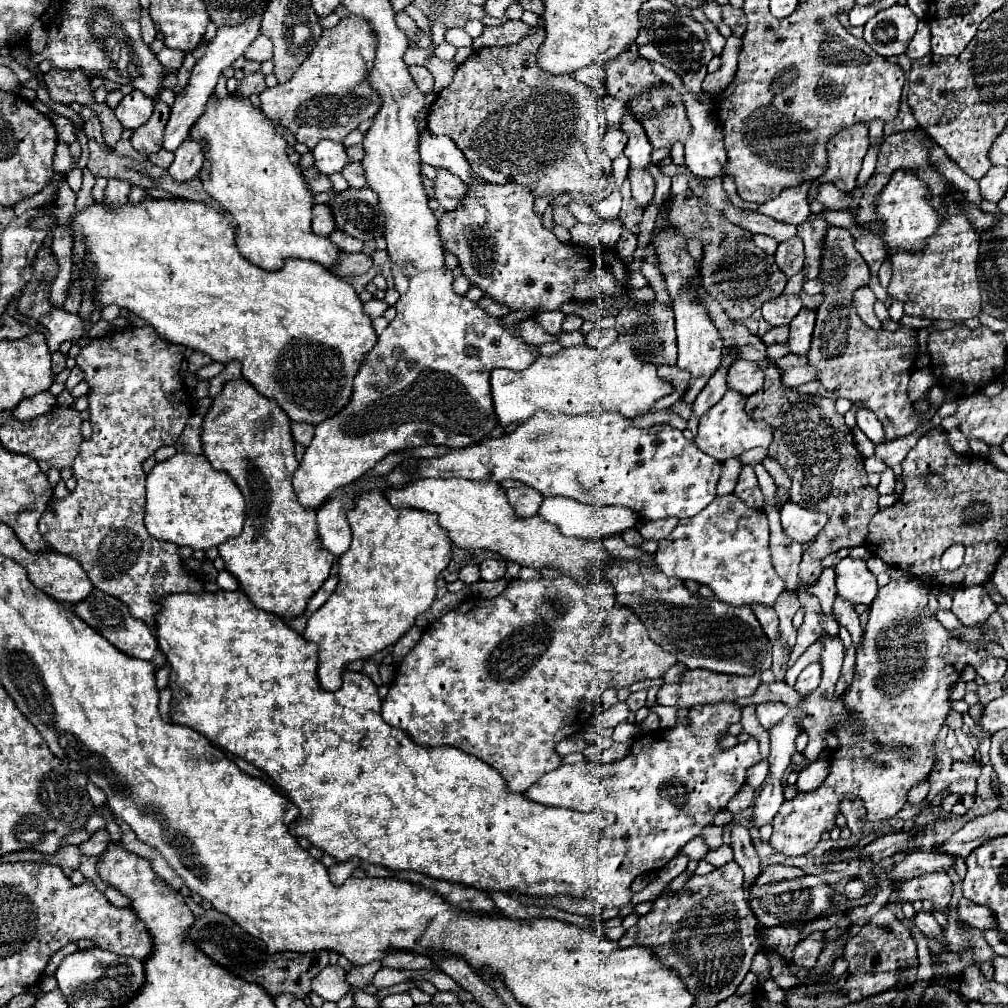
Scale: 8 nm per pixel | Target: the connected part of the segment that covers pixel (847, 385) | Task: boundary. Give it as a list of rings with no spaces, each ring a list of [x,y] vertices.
[[[829,226],[823,238],[821,272],[823,302],[817,308],[817,322],[813,332],[811,350],[807,360],[817,368],[819,382],[825,390],[847,398],[851,402],[863,402],[873,410],[883,424],[885,438],[895,440],[913,434],[927,424],[927,418],[919,418],[913,412],[913,404],[907,398],[907,384],[911,368],[915,364],[915,330],[901,326],[895,332],[871,330],[859,318],[853,302],[855,290],[869,284],[869,268],[863,256],[855,248],[855,238],[847,228]]]

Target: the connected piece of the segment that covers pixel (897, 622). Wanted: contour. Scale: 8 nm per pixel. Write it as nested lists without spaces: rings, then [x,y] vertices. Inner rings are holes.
[[[893,574],[889,584],[879,588],[869,606],[865,642],[857,648],[853,684],[841,698],[851,712],[859,714],[859,720],[863,722],[863,732],[859,732],[861,738],[851,744],[851,726],[841,728],[837,732],[839,748],[831,756],[827,780],[815,792],[797,794],[793,800],[783,802],[781,810],[773,818],[773,834],[769,840],[773,850],[779,854],[801,856],[813,850],[821,832],[835,826],[839,802],[847,792],[853,792],[865,802],[869,820],[887,820],[895,816],[907,802],[907,790],[913,784],[927,780],[933,770],[933,740],[945,716],[951,712],[951,678],[961,676],[967,664],[971,664],[981,678],[993,680],[993,684],[1003,678],[1007,660],[989,656],[986,652],[989,642],[998,642],[992,626],[986,622],[979,624],[978,629],[984,635],[982,641],[971,644],[959,642],[953,632],[941,628],[937,618],[931,616],[925,606],[927,586],[911,574]],[[903,744],[913,748],[913,756],[909,760],[893,754],[893,748]]]

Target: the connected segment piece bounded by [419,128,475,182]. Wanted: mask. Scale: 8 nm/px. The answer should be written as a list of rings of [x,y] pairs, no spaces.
[[[425,128],[419,134],[419,152],[421,152],[421,162],[435,166],[435,168],[437,166],[447,168],[449,172],[459,176],[463,182],[469,182],[475,176],[463,152],[447,136],[433,136]]]

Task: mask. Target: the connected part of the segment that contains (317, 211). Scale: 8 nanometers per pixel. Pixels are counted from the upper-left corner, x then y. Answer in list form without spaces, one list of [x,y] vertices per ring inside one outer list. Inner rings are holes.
[[[315,204],[313,206],[313,232],[317,236],[329,236],[333,232],[333,216],[329,212],[329,206],[327,204]]]

